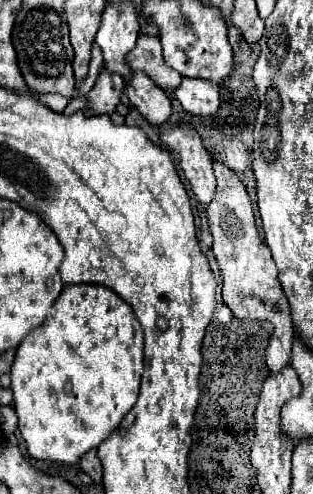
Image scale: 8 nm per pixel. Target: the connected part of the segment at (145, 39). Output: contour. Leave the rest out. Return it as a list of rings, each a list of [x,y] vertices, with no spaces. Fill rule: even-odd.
[[[139,35],[135,49],[127,55],[127,63],[131,69],[145,71],[165,91],[175,91],[183,79],[179,73],[165,65],[161,43],[157,37],[151,35]]]

